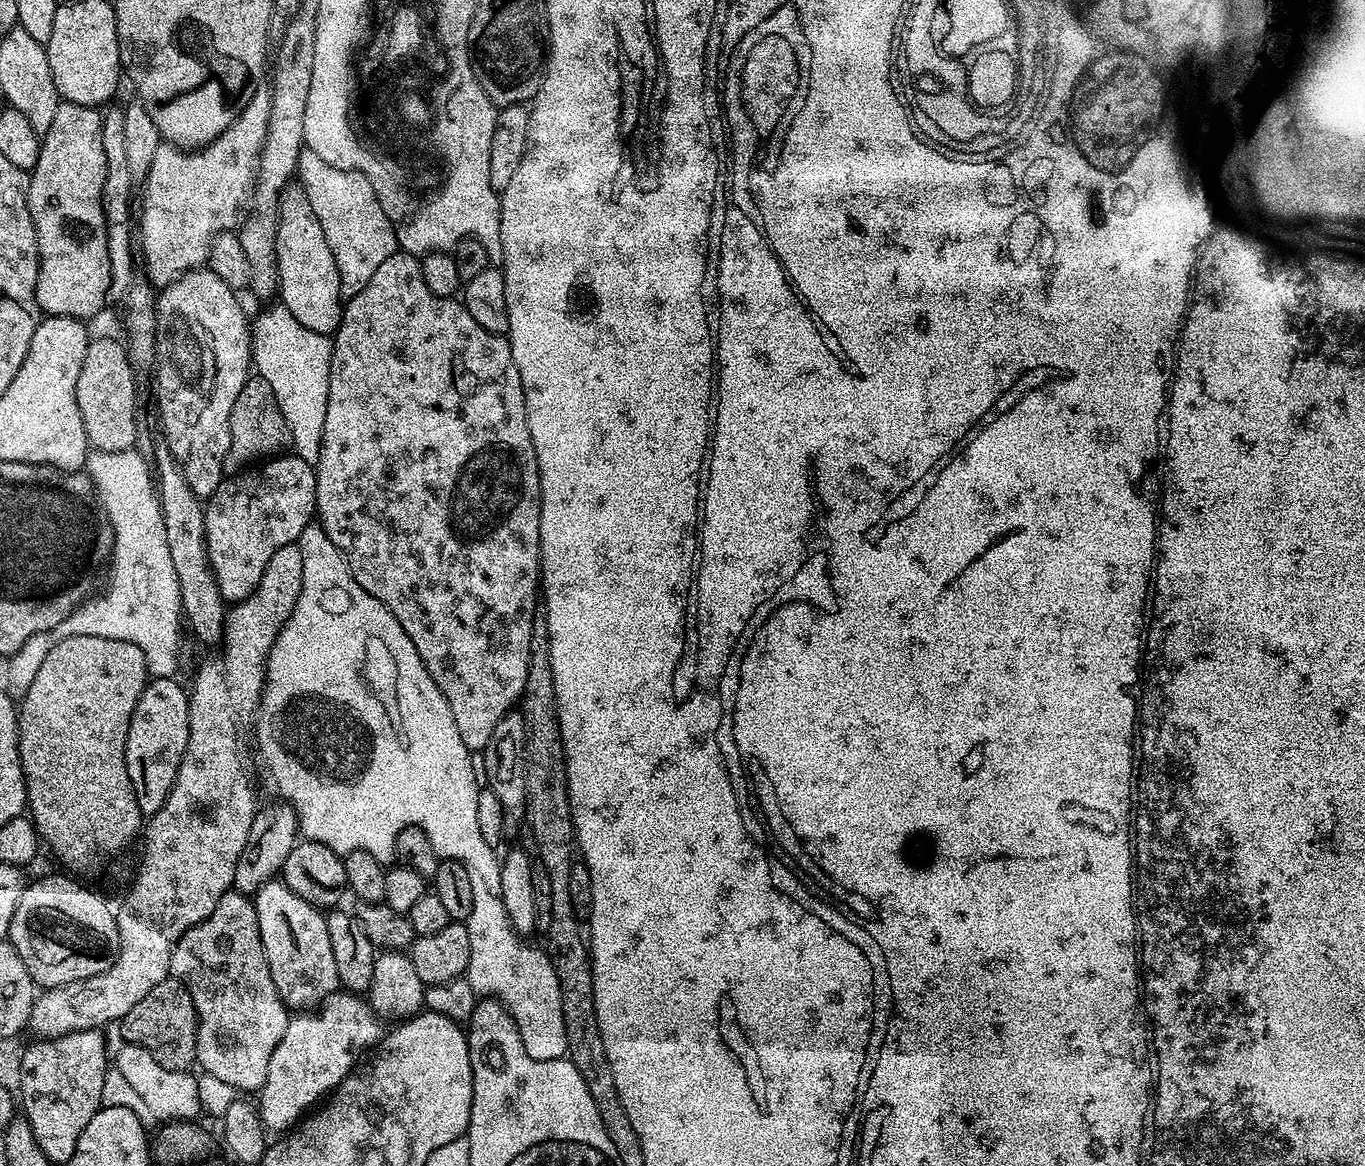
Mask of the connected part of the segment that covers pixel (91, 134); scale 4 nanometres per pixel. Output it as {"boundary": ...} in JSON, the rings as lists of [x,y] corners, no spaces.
{"boundary":[[[69,100],[63,101],[58,106],[58,114],[54,114],[54,122],[50,122],[50,130],[42,134],[38,162],[32,167],[28,178],[28,209],[30,218],[34,222],[38,254],[40,255],[40,269],[36,283],[36,301],[41,313],[49,316],[73,316],[76,320],[91,321],[91,316],[96,316],[103,310],[104,304],[109,303],[108,291],[110,290],[110,254],[106,250],[106,218],[102,206],[102,186],[106,182],[106,154],[102,151],[102,112],[100,108],[78,106]]]}

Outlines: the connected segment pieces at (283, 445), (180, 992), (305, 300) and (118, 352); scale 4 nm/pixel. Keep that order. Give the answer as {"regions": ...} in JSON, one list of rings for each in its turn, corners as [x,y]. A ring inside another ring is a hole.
{"regions":[[[[259,378],[247,380],[242,394],[238,394],[238,402],[234,402],[234,410],[230,410],[230,450],[224,459],[225,473],[232,474],[245,466],[287,453],[291,442],[290,426],[286,426],[286,418],[282,418],[282,410],[278,410],[270,382]]],[[[169,978],[158,982],[158,986],[154,986],[154,990],[150,990],[150,994],[146,994],[146,998],[142,998],[142,1002],[119,1021],[118,1028],[127,1043],[150,1050],[166,1070],[187,1072],[196,1064],[198,1022],[192,996],[181,980]]],[[[289,183],[280,194],[280,209],[276,215],[276,278],[278,296],[306,326],[306,330],[314,330],[323,336],[332,336],[340,326],[342,297],[340,295],[340,279],[338,266],[334,266],[334,254],[330,254],[330,245],[326,243],[326,234],[322,234],[322,226],[310,207],[310,198],[306,198],[306,190],[299,183]]],[[[112,336],[89,339],[82,370],[78,370],[76,401],[89,445],[97,452],[126,452],[136,448],[136,375],[128,349]]]]}

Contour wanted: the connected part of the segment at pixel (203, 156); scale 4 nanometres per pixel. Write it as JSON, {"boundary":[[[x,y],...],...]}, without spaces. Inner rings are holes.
{"boundary":[[[267,87],[257,88],[254,98],[250,98],[248,105],[240,111],[240,117],[204,148],[185,150],[161,146],[156,151],[150,170],[142,178],[144,189],[140,194],[138,192],[138,252],[144,255],[147,283],[163,286],[189,270],[207,265],[212,237],[231,232],[241,223],[246,205],[252,198],[252,189],[256,186],[256,172],[260,169],[260,155],[266,142],[266,126],[270,126],[271,97]]]}

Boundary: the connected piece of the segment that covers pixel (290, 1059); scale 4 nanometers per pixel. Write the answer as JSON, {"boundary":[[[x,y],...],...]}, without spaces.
{"boundary":[[[343,990],[328,997],[319,1008],[293,1015],[286,1034],[282,1034],[282,1042],[270,1054],[266,1082],[258,1093],[260,1123],[265,1129],[284,1134],[299,1125],[305,1113],[335,1092],[361,1057],[380,1043],[380,1037],[386,1032],[380,1024],[383,1024],[381,1017],[363,995]]]}

